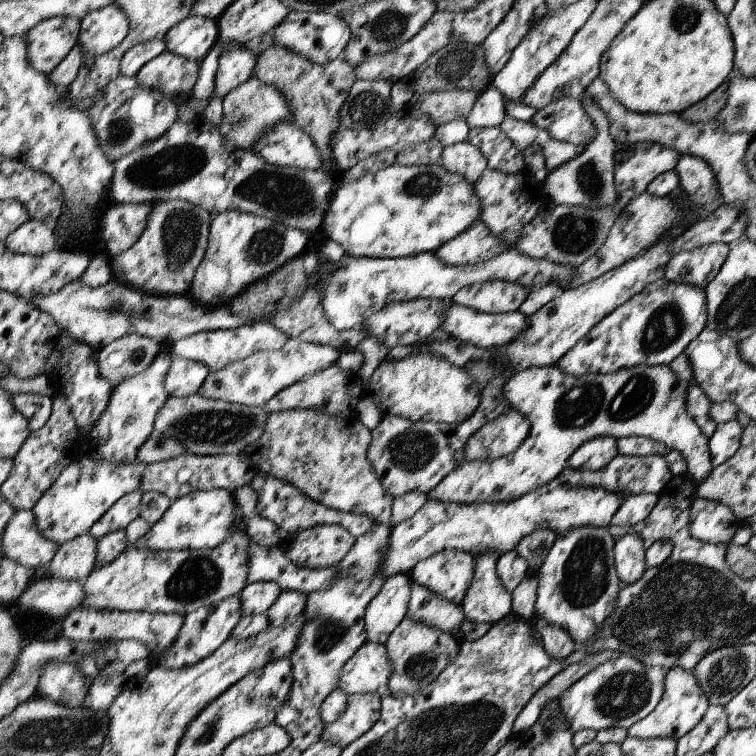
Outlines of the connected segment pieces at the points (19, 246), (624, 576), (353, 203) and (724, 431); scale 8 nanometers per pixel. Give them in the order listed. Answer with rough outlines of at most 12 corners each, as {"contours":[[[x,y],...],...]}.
{"contours":[[[31,219],[4,244],[40,256],[57,248],[51,224]],[[639,535],[615,541],[615,567],[622,586],[648,570]],[[441,163],[337,178],[322,230],[348,256],[435,253],[480,219]],[[735,418],[709,438],[713,468],[738,450],[742,426]]]}

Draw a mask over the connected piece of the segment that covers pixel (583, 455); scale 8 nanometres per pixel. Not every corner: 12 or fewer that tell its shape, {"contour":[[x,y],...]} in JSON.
{"contour":[[617,438],[586,441],[568,459],[576,470],[604,468],[619,454]]}

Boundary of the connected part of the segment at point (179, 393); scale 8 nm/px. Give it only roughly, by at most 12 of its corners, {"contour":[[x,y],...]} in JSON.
{"contour":[[174,355],[164,386],[174,398],[199,392],[211,370]]}

